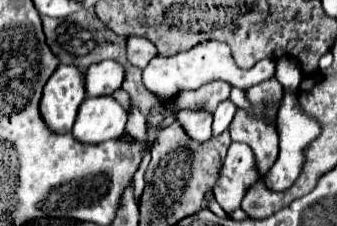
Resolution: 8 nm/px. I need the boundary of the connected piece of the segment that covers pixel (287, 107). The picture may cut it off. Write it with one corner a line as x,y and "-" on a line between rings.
284,89
284,97
282,97
280,109
278,109
280,155
278,155
276,163
272,165
272,169
264,175
266,187
281,192
292,186
294,179
300,177
300,167
304,167
304,163
306,163
304,151
306,151
306,147
320,135
320,128
320,124
316,121
316,117
310,117
310,115
302,113
302,107
300,107
300,103
298,103
298,93
296,93
296,89

